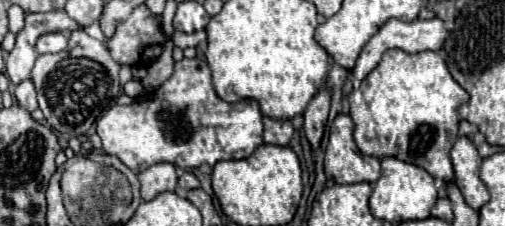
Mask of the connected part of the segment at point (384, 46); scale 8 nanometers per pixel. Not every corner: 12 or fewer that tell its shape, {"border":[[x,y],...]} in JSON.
{"border":[[390,19],[366,43],[352,73],[358,79],[384,51],[442,49],[448,31],[440,19]]}

